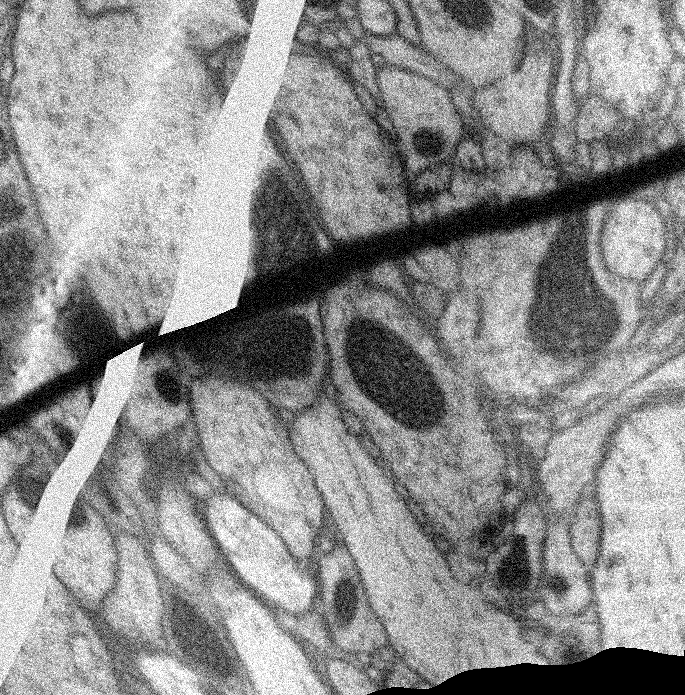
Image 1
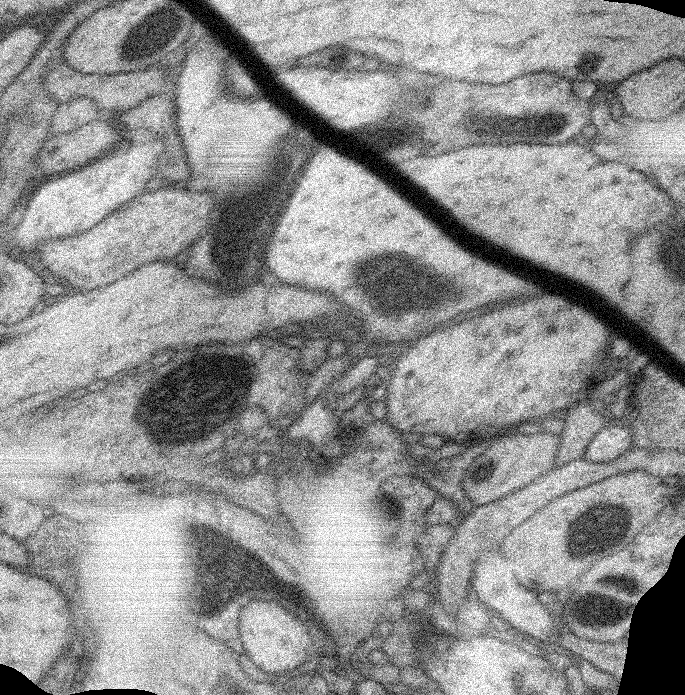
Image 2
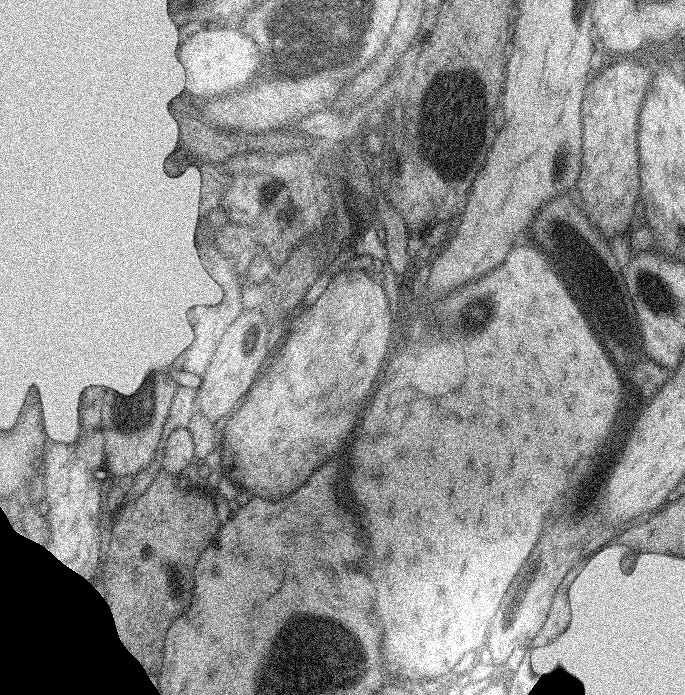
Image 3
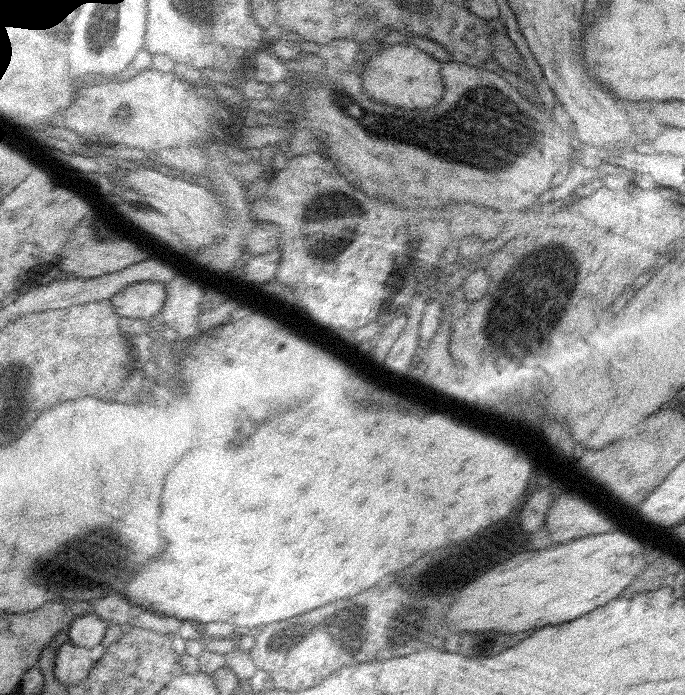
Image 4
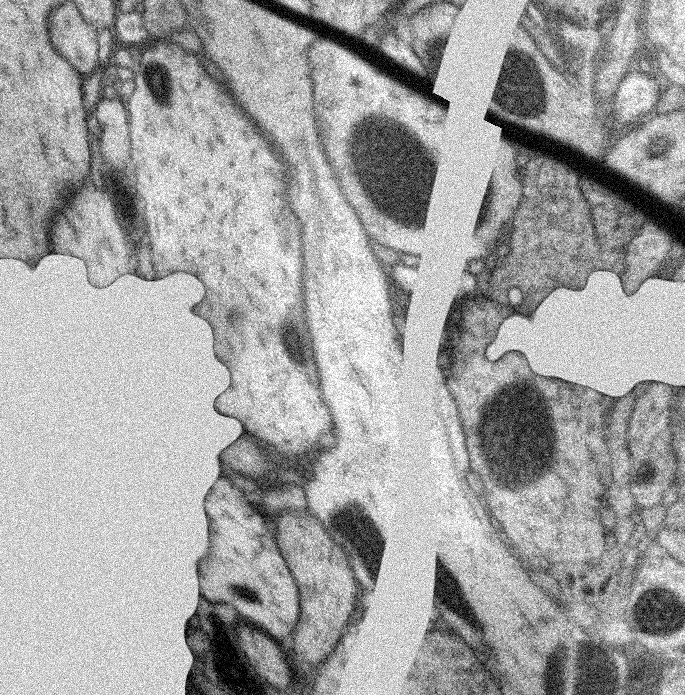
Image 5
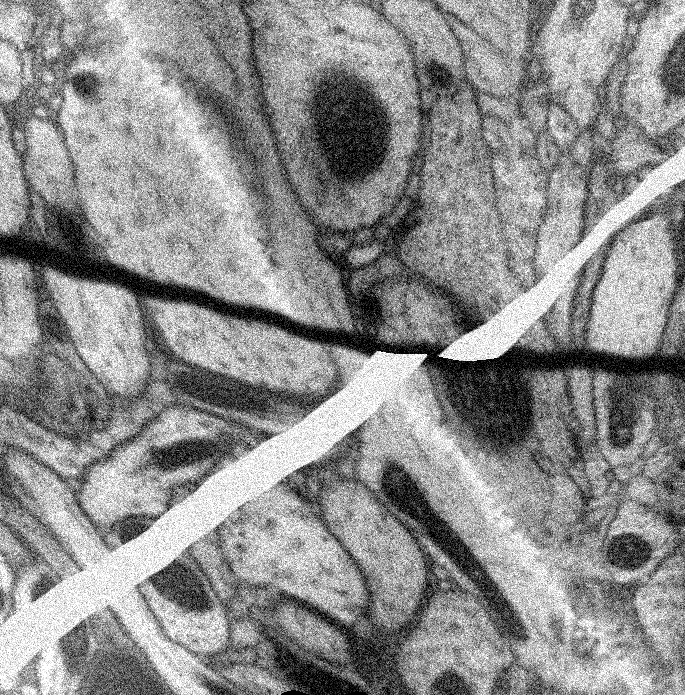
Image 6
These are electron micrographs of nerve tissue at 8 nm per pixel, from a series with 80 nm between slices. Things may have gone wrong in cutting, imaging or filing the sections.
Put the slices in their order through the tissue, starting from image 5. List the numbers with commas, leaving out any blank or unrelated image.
5, 6, 3, 2, 4, 1

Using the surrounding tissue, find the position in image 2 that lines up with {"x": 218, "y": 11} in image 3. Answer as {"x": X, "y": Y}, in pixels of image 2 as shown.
{"x": 231, "y": 652}

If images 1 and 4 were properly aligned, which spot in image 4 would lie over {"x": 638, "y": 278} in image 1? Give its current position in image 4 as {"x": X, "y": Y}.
{"x": 442, "y": 66}

